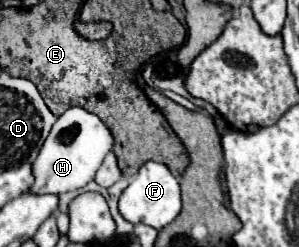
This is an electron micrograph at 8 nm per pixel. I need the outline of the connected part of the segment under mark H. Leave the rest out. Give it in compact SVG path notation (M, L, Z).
M78 106L68 108L56 120L56 124L52 126L52 132L48 134L46 142L40 148L38 158L32 162L34 182L28 192L62 194L62 192L78 190L86 186L94 178L100 162L104 160L104 154L108 154L110 150L112 150L112 134L104 126L104 122L100 122L96 114L90 114L84 108L78 108Z

